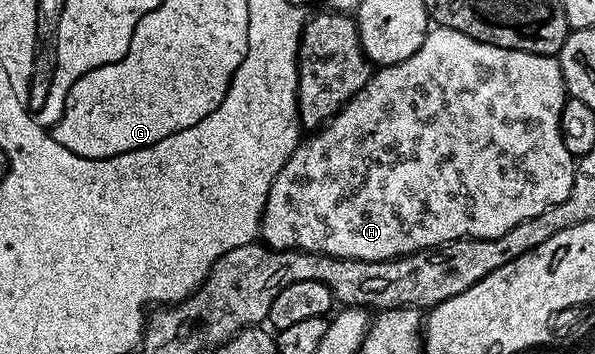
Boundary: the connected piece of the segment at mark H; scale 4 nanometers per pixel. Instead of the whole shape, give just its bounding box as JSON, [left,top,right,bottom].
[260,27,575,260]

